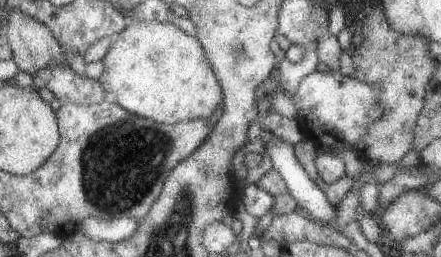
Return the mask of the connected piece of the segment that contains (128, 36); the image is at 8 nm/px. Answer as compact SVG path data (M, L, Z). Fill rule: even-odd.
M134 20L113 37L108 51L100 58L102 71L96 80L104 92L115 94L114 103L119 108L156 123L173 124L207 119L222 100L221 87L195 35L187 35L171 23Z

